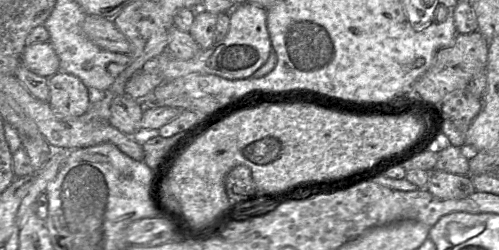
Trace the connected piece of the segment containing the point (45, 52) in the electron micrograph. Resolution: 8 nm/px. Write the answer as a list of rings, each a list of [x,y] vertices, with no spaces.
[[[50,42],[26,45],[21,63],[32,72],[50,78],[59,71],[60,60]]]

